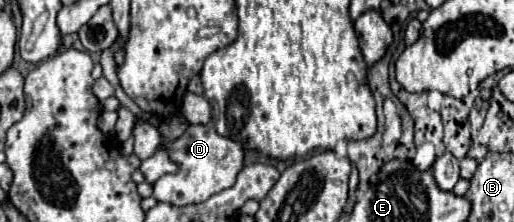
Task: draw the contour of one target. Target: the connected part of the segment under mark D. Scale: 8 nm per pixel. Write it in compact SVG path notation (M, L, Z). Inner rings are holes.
M210 124L188 126L184 134L170 144L170 156L180 164L176 174L166 174L154 184L154 198L158 202L168 202L174 206L198 204L208 200L212 194L230 188L244 166L244 144L218 136Z

